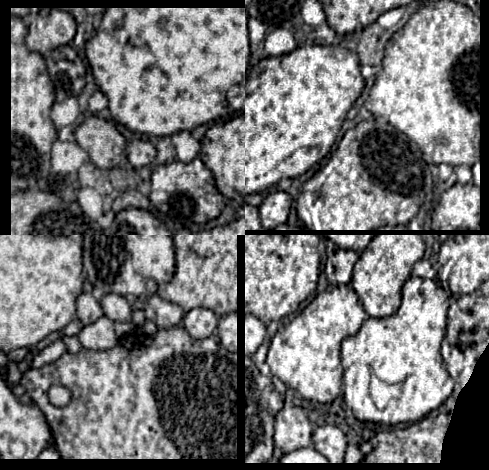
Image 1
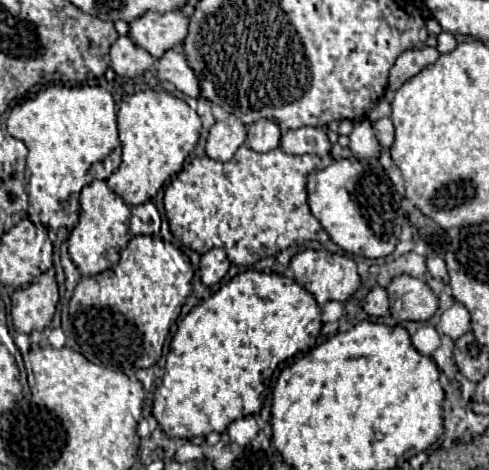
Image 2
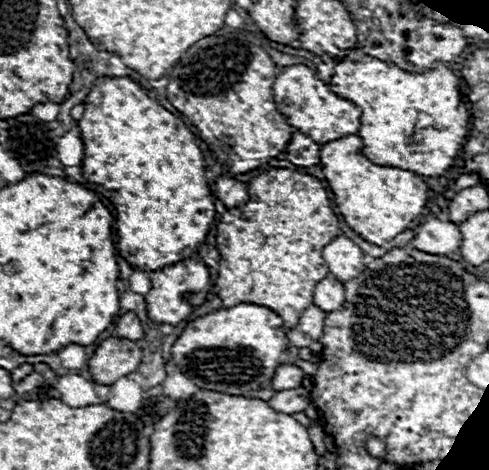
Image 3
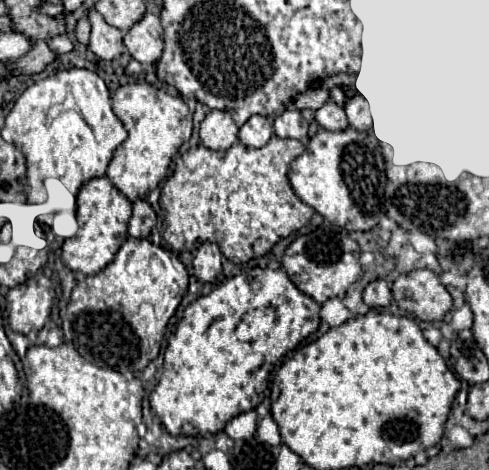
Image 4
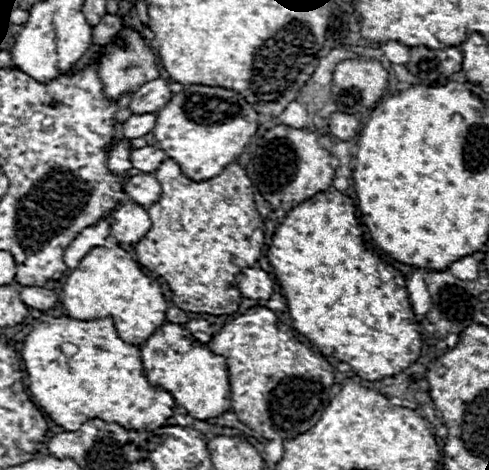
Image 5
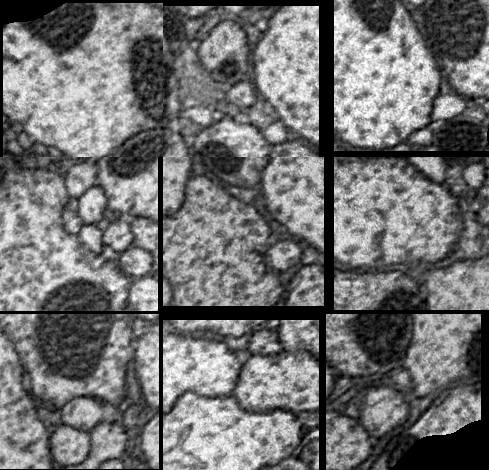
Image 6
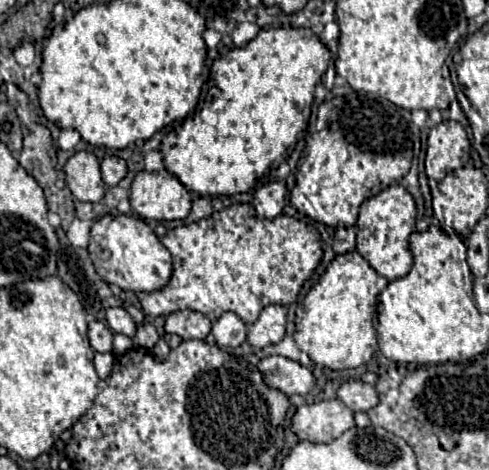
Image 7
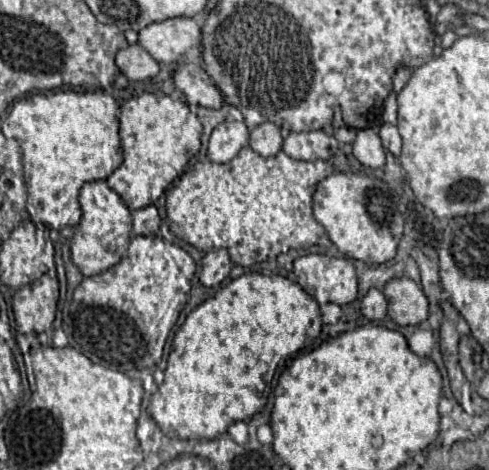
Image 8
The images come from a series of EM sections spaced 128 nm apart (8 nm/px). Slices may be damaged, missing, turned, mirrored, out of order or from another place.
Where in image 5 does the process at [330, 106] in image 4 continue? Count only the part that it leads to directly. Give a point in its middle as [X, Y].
[139, 125]

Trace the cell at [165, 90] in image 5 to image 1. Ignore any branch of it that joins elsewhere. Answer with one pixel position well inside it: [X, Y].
[87, 308]

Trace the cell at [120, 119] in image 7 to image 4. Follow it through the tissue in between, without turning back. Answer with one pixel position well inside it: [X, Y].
[373, 391]

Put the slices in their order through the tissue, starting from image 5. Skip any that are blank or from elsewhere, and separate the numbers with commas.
5, 6, 4, 1, 3, 2, 8, 7

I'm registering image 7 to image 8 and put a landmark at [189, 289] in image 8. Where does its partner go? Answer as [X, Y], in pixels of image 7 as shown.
[296, 177]

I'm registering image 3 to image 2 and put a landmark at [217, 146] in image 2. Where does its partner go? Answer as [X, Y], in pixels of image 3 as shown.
[337, 249]

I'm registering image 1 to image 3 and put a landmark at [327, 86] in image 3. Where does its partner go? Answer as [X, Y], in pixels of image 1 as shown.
[408, 276]

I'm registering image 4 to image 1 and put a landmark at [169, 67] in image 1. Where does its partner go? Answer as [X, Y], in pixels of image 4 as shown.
[368, 386]

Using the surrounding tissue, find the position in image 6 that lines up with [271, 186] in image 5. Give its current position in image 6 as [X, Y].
[230, 173]

